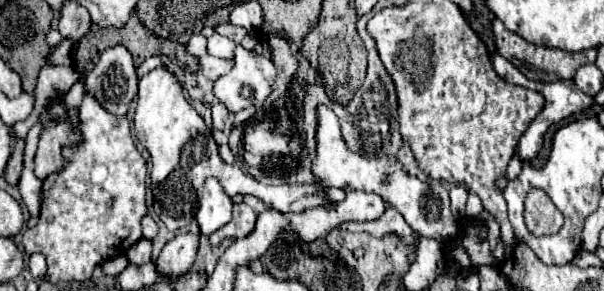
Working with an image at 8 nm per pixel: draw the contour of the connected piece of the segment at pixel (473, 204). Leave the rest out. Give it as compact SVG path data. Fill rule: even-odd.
M470 193L470 195L468 195L468 203L466 203L466 217L476 219L476 217L480 215L480 211L482 211L482 201L480 201L480 197L474 195L474 193Z

